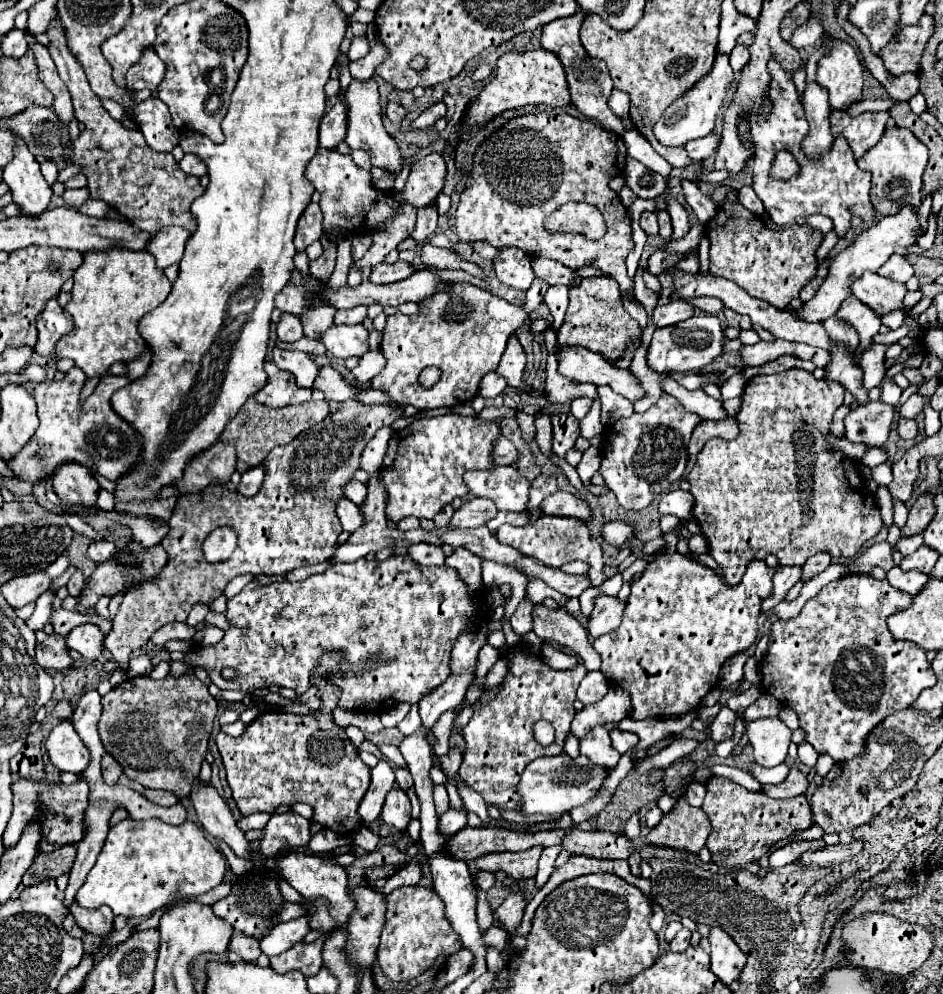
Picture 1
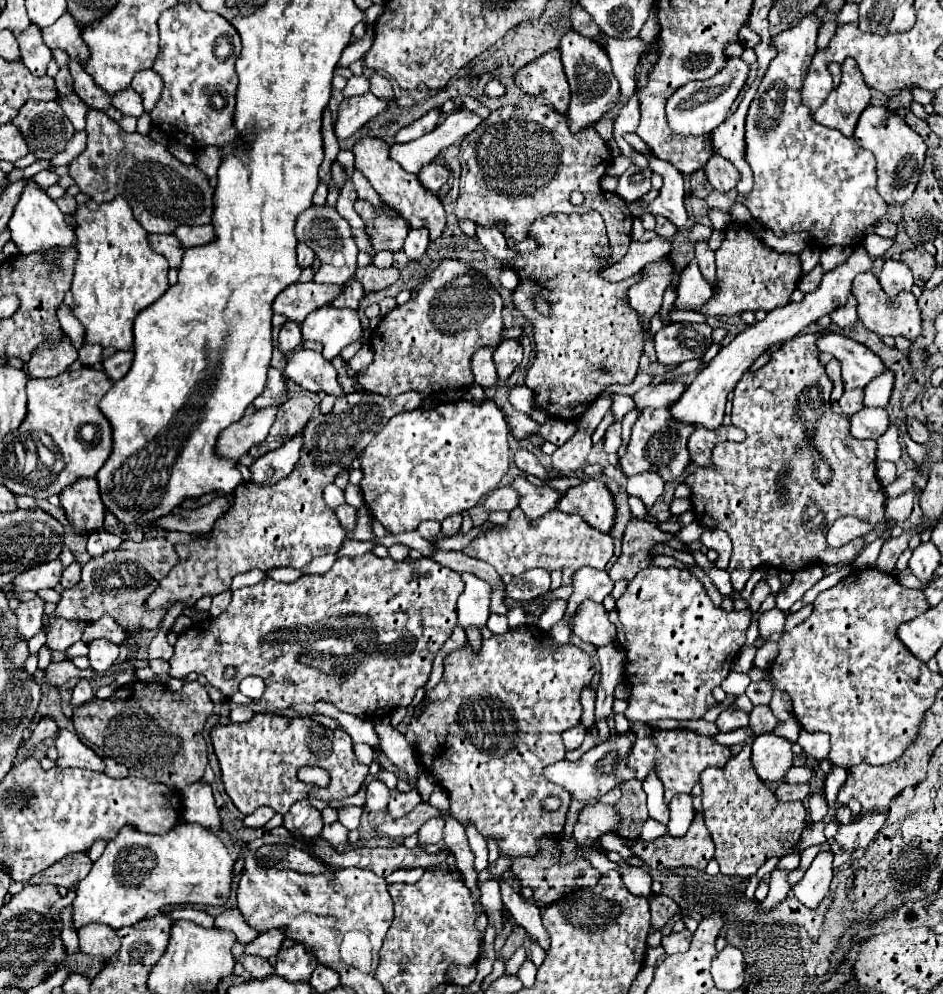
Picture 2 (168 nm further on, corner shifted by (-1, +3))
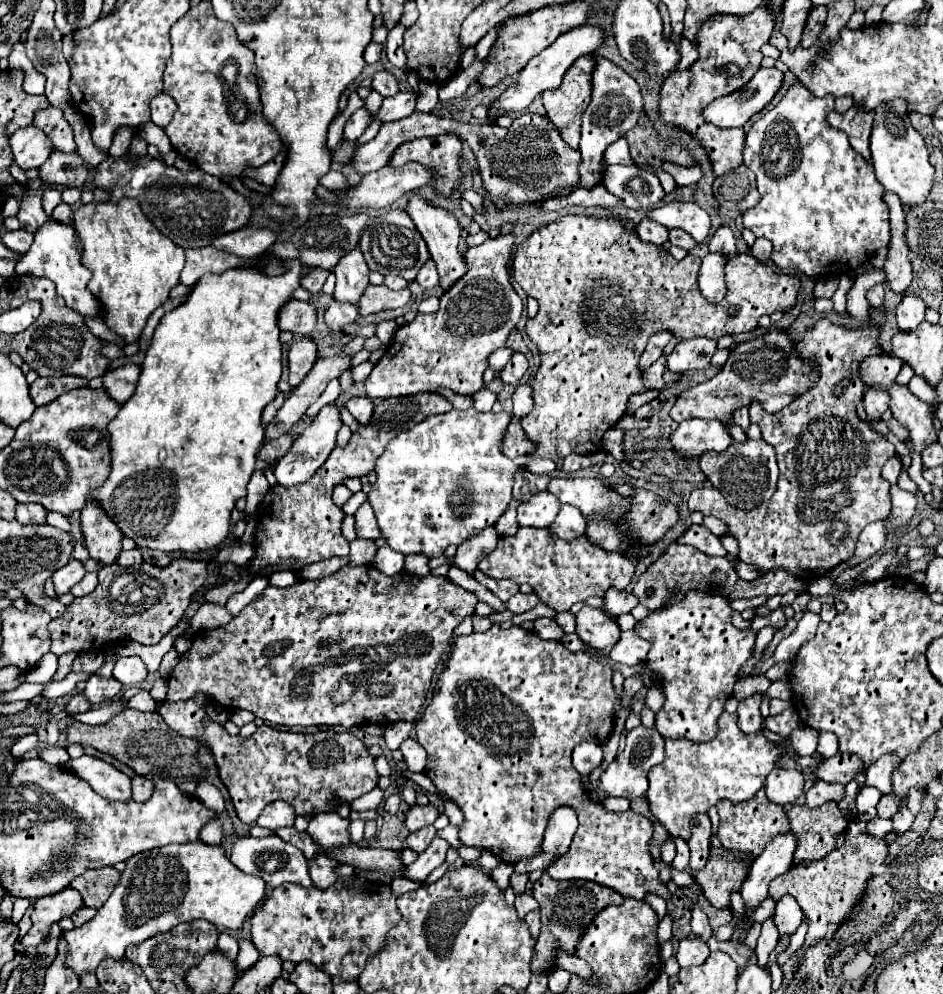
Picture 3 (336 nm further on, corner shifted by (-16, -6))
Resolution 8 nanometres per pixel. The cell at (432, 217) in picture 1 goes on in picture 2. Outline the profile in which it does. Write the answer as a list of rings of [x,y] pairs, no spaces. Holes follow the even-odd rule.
[[[409,229],[409,235],[405,239],[405,255],[409,261],[421,261],[423,253],[429,245],[429,233],[425,229]]]

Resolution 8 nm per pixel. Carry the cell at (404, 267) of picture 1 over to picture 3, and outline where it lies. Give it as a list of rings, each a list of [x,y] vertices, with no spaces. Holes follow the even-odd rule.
[[[380,284],[380,286],[370,286],[368,292],[364,292],[364,300],[360,300],[358,308],[360,314],[374,314],[374,312],[382,312],[382,310],[394,310],[404,306],[410,300],[410,290],[390,290],[388,286]]]

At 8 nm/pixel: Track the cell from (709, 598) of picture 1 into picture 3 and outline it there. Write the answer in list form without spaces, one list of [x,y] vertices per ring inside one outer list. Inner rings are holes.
[[[688,590],[682,600],[674,600],[670,606],[662,606],[658,610],[648,612],[644,620],[636,624],[636,632],[646,638],[652,646],[646,658],[646,666],[660,678],[666,702],[656,714],[656,730],[664,738],[688,738],[696,742],[712,740],[718,732],[718,718],[724,712],[726,700],[732,696],[732,688],[738,680],[738,672],[746,660],[754,654],[756,632],[754,630],[738,630],[730,622],[730,606],[728,600],[716,594]]]

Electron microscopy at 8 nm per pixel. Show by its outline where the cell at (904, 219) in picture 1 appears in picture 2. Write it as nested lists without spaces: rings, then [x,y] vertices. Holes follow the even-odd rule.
[[[857,247],[853,251],[853,255],[843,265],[839,265],[831,273],[825,273],[819,289],[813,291],[813,293],[807,293],[801,303],[789,303],[785,307],[777,307],[777,309],[767,313],[765,321],[757,321],[755,325],[747,327],[747,331],[739,333],[727,347],[723,347],[717,353],[717,357],[703,371],[699,371],[699,375],[687,387],[683,397],[671,407],[671,417],[679,423],[705,427],[705,429],[717,429],[723,421],[723,411],[725,411],[729,391],[735,389],[737,381],[753,365],[753,361],[763,351],[767,351],[767,347],[777,347],[777,345],[793,339],[805,327],[809,327],[809,323],[815,323],[819,317],[829,315],[839,305],[843,305],[847,301],[847,297],[851,295],[851,281],[855,279],[855,275],[863,273],[863,271],[869,271],[871,265],[873,265],[873,259],[865,253],[863,247]]]

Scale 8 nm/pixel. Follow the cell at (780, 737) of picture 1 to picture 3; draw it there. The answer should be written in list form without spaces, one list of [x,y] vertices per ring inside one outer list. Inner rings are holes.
[[[774,768],[766,778],[766,796],[776,804],[794,804],[804,792],[804,774],[796,768]]]

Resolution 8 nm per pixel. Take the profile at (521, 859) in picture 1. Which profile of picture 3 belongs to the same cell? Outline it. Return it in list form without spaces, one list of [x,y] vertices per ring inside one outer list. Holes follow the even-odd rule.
[[[546,872],[542,874],[542,878],[538,882],[534,882],[532,896],[540,904],[542,930],[540,930],[540,938],[536,942],[536,950],[532,956],[532,972],[550,970],[554,966],[554,954],[558,948],[566,950],[568,954],[574,954],[576,940],[580,938],[580,932],[592,922],[594,912],[608,906],[608,890],[610,890],[608,886],[600,886],[596,882],[582,880],[582,884],[572,884],[572,896],[560,896],[562,882],[550,878]]]

